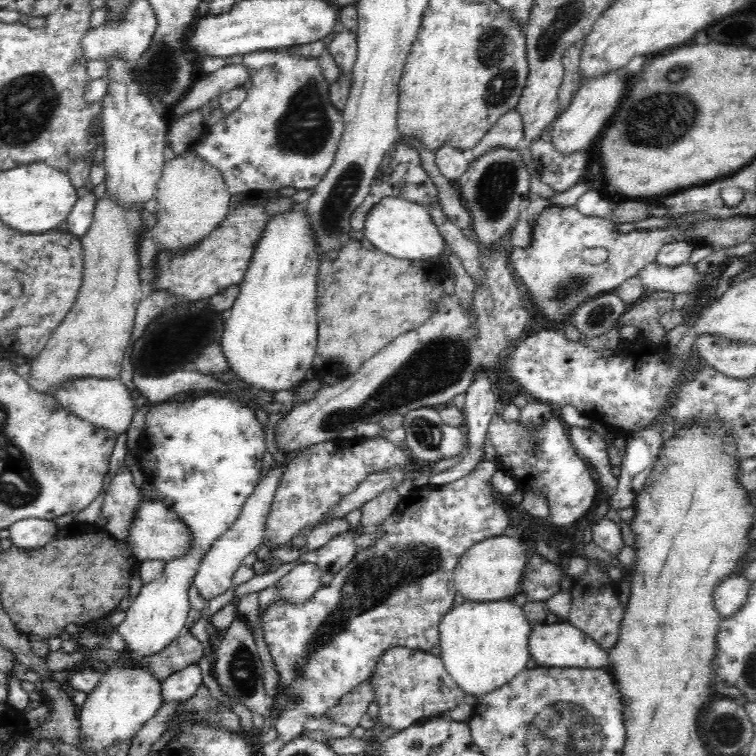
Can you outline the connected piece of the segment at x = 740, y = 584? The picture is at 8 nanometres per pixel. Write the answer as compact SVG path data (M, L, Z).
M742 576L726 577L718 582L712 590L712 602L716 612L722 617L732 616L749 594L752 583Z

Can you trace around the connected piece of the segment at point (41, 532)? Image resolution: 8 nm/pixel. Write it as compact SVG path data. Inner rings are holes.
M28 518L11 524L7 529L10 532L12 546L37 549L50 542L60 527L55 521Z

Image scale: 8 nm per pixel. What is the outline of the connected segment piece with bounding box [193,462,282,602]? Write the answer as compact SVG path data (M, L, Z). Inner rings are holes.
M276 462L267 471L268 474L264 474L264 478L258 481L258 486L255 486L252 494L244 502L234 524L215 543L212 543L210 550L208 550L207 554L203 556L202 562L200 562L193 586L207 602L225 594L231 587L234 573L242 564L244 557L248 556L256 546L260 546L260 544L265 542L263 538L264 528L276 488L279 487L278 480L282 478L282 466Z

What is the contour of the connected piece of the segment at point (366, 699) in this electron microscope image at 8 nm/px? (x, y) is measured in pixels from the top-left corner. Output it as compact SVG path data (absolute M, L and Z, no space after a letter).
M366 680L359 684L352 692L345 694L340 698L340 702L330 708L325 716L336 724L344 724L348 728L356 728L362 720L362 716L367 714L368 707L373 699L373 688L370 686L369 681Z

